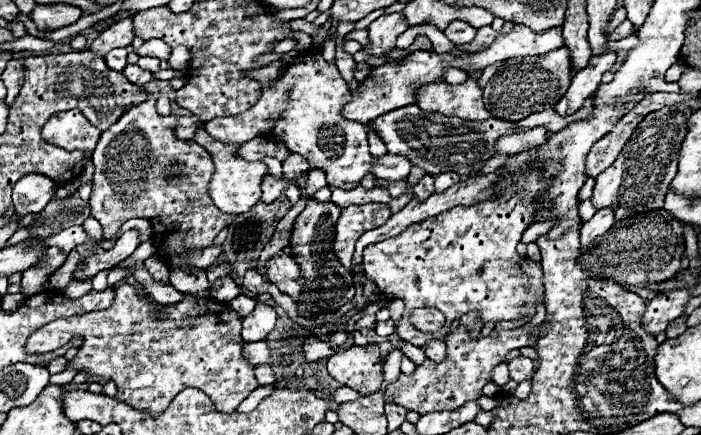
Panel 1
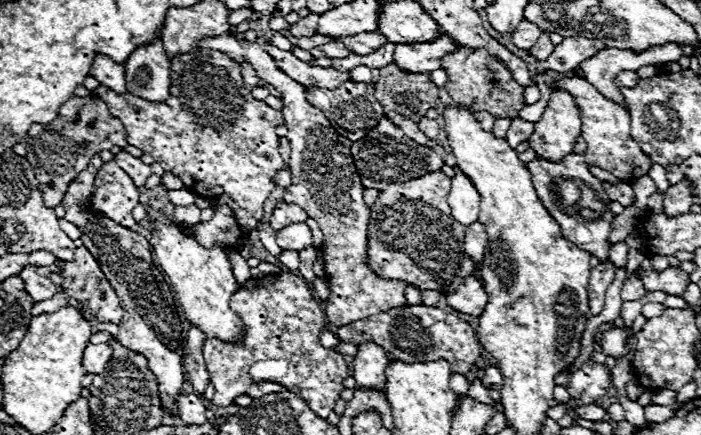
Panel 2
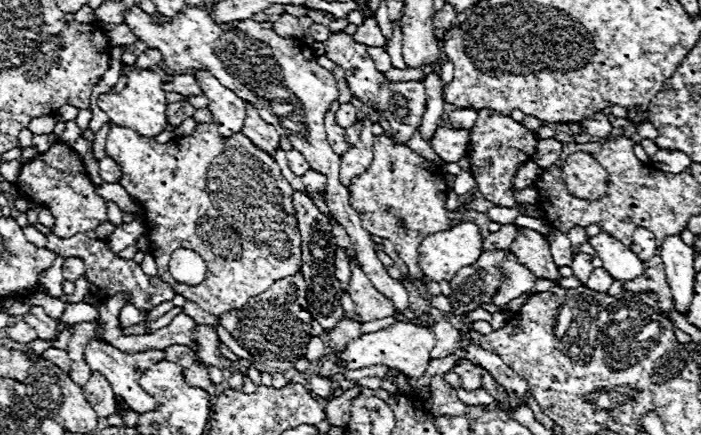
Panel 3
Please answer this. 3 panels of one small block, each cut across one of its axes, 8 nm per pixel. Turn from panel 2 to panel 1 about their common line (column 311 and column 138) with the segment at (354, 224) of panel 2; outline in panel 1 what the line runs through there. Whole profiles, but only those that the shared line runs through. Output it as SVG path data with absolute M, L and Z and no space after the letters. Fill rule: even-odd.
M148 94L148 98L132 108L128 108L116 124L112 124L112 128L104 130L98 146L94 150L94 180L92 180L92 196L90 196L90 208L92 208L92 216L102 224L104 230L104 238L110 240L118 234L118 228L130 220L130 218L146 218L152 222L154 226L154 242L156 248L162 252L186 252L192 248L202 248L202 246L210 246L212 240L216 238L216 234L230 226L234 216L228 216L224 212L220 212L210 194L208 194L208 186L214 174L214 166L212 166L212 158L210 154L198 146L194 140L178 140L174 136L174 128L176 128L176 116L160 116L154 108L154 94ZM172 162L180 162L188 166L188 172L182 174L180 180L172 182L172 186L166 182L166 166Z

